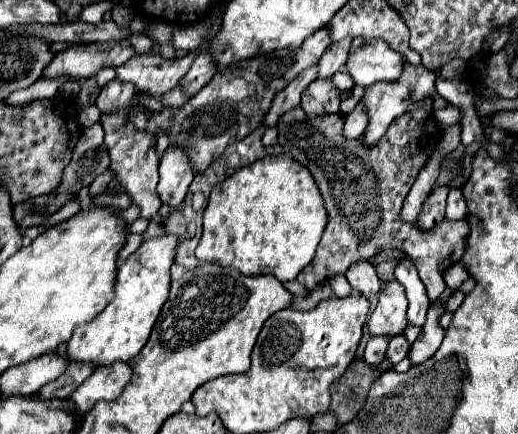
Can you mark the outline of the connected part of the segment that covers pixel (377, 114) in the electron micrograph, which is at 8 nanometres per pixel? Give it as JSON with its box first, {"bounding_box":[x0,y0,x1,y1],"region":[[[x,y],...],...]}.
{"bounding_box":[360,64,436,148],"region":[[[418,64],[418,66],[404,66],[404,74],[398,82],[378,82],[378,84],[372,84],[372,86],[366,86],[364,90],[364,96],[360,100],[360,104],[364,106],[366,114],[368,114],[368,126],[364,130],[364,134],[360,136],[360,142],[362,142],[362,148],[372,148],[380,142],[380,138],[386,134],[388,126],[392,124],[394,118],[402,116],[408,112],[408,108],[414,104],[414,102],[422,102],[424,98],[430,98],[436,94],[436,88],[434,88],[434,80],[436,80],[436,74],[426,70],[426,66]]]}

